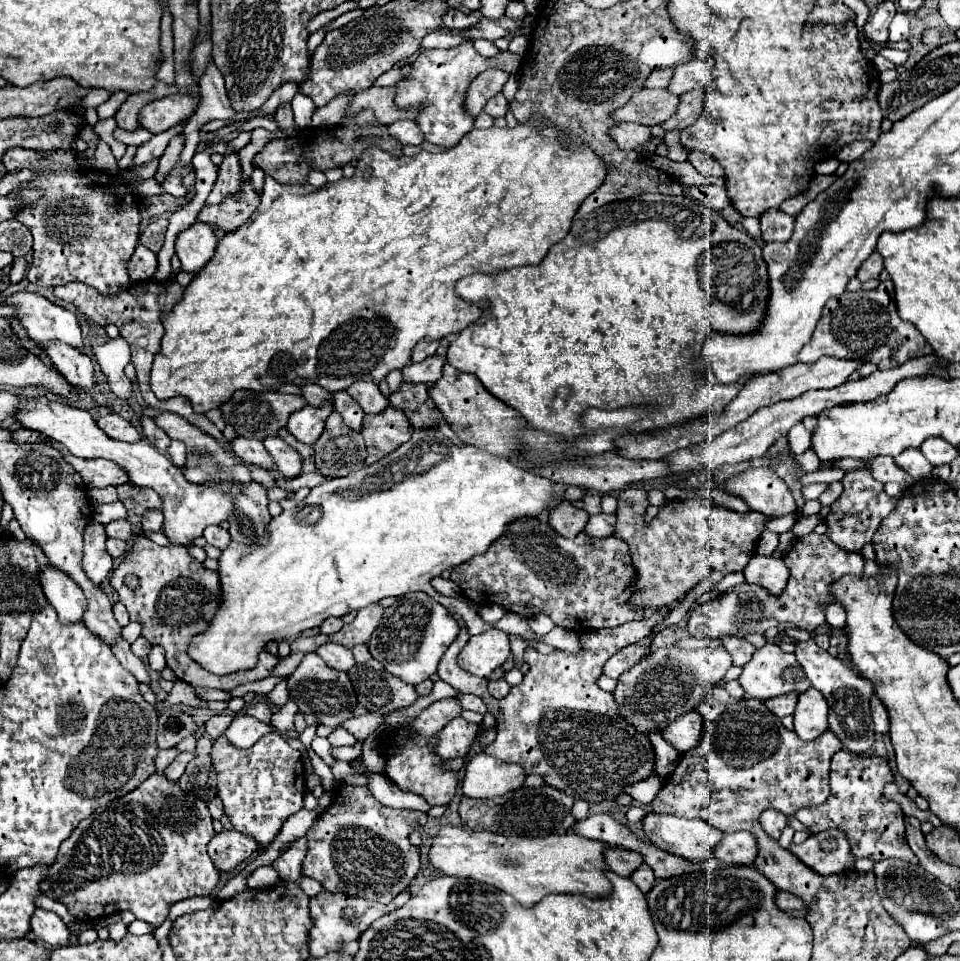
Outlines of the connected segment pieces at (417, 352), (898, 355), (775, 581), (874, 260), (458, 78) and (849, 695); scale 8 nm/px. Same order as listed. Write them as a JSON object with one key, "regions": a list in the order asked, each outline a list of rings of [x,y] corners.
{"regions":[[[[420,342],[420,344],[416,344],[414,346],[414,350],[412,350],[412,362],[422,362],[422,360],[426,360],[428,356],[432,356],[434,352],[436,352],[436,348],[438,348],[438,342]]],[[[892,280],[880,282],[876,290],[858,290],[846,292],[840,298],[832,298],[826,302],[826,310],[810,338],[810,342],[800,350],[800,362],[814,362],[820,356],[832,356],[842,360],[860,360],[876,364],[880,370],[900,366],[912,358],[932,354],[930,344],[912,322],[904,322],[896,310],[894,284]]],[[[754,556],[744,568],[744,576],[748,584],[758,584],[766,588],[770,594],[780,596],[788,582],[788,568],[782,558],[774,556]]],[[[874,252],[874,254],[860,266],[858,278],[860,278],[862,282],[868,282],[868,280],[872,280],[872,278],[878,278],[880,272],[882,272],[882,268],[884,268],[882,256],[880,256],[878,252]]],[[[470,40],[448,50],[426,50],[414,60],[410,76],[402,78],[396,84],[394,102],[400,108],[418,108],[416,124],[422,130],[424,140],[442,148],[452,148],[462,140],[466,132],[474,128],[474,116],[470,116],[466,110],[466,92],[470,82],[490,66],[518,70],[520,56],[512,52],[502,52],[496,58],[482,58],[474,50]]],[[[812,638],[806,642],[794,642],[794,648],[794,654],[800,666],[804,668],[808,680],[826,696],[830,704],[828,728],[834,730],[834,734],[838,734],[838,738],[844,744],[844,750],[850,750],[854,754],[872,754],[876,732],[870,722],[870,696],[874,696],[874,688],[870,686],[870,682],[866,682],[862,676],[850,670],[840,658],[834,658],[828,652],[820,650]]]]}

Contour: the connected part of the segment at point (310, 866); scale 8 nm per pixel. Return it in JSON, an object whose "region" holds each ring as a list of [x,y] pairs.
{"region":[[[344,784],[336,790],[332,806],[322,812],[322,818],[318,818],[318,822],[314,822],[306,834],[310,838],[310,850],[302,862],[302,874],[318,880],[328,892],[342,892],[348,896],[360,896],[380,904],[390,904],[396,894],[408,888],[420,870],[420,854],[418,848],[410,844],[408,834],[412,830],[418,830],[426,818],[428,814],[420,810],[394,810],[380,804],[364,786]]]}

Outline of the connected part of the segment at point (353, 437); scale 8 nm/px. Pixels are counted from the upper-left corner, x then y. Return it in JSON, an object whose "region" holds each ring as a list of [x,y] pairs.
{"region":[[[338,412],[326,420],[326,428],[318,442],[312,446],[316,468],[324,476],[346,476],[364,464],[366,446],[360,432],[350,430]]]}

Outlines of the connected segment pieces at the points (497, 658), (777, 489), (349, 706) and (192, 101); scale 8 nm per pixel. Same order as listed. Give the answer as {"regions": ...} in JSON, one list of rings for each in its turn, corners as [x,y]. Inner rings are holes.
{"regions":[[[[490,628],[482,634],[470,636],[468,644],[458,656],[458,666],[478,678],[490,678],[492,672],[502,666],[510,656],[508,634]]],[[[750,468],[722,482],[724,492],[742,498],[750,510],[770,518],[796,512],[796,502],[786,482],[772,468]]],[[[308,652],[302,658],[296,672],[288,676],[288,694],[290,694],[290,700],[294,700],[298,704],[302,714],[314,714],[320,724],[330,726],[330,728],[336,728],[342,722],[346,722],[348,718],[352,718],[354,708],[358,704],[356,692],[350,684],[348,674],[326,666],[322,662],[322,658],[318,658],[316,652]]],[[[174,94],[174,96],[166,96],[154,102],[148,102],[142,108],[140,114],[140,122],[146,130],[150,130],[152,134],[164,132],[168,128],[180,126],[184,124],[200,106],[202,98],[198,96],[190,96],[190,94]]]]}

